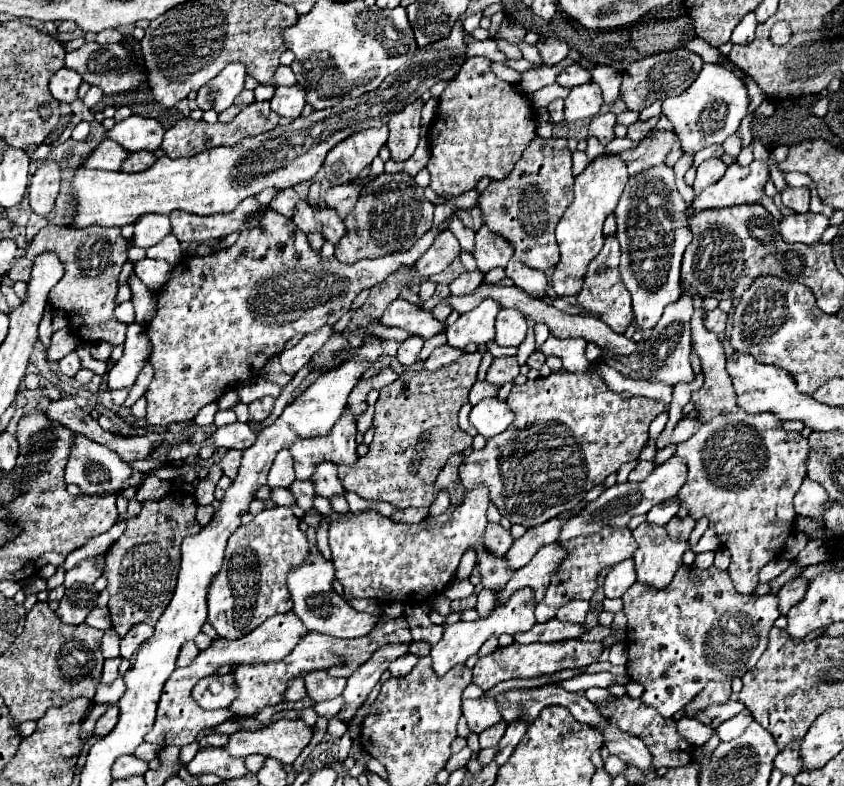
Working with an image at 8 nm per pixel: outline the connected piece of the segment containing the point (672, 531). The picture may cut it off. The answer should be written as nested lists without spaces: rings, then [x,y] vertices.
[[[674,517],[674,519],[670,519],[670,523],[666,523],[664,527],[666,527],[666,531],[668,531],[668,535],[672,537],[672,539],[688,539],[690,537],[690,531],[694,529],[694,519],[692,517],[684,517],[684,519],[678,519],[678,517]]]

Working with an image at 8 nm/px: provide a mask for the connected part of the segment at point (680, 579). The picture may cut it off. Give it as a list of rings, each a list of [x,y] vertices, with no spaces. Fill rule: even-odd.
[[[682,565],[674,575],[672,583],[664,589],[652,589],[644,583],[634,583],[624,595],[624,613],[628,617],[628,675],[644,685],[642,701],[654,707],[660,715],[672,717],[678,713],[690,699],[694,699],[706,683],[742,677],[750,671],[768,643],[768,631],[774,621],[780,617],[776,595],[740,595],[728,575],[728,571],[720,571],[714,565],[710,569],[696,569]]]

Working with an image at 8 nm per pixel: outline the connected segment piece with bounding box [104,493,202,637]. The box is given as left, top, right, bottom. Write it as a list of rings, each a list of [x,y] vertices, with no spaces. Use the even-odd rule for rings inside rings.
[[[170,493],[156,501],[142,501],[142,511],[126,519],[128,527],[124,535],[106,551],[104,579],[108,581],[106,591],[110,593],[108,609],[112,627],[120,637],[124,637],[132,625],[156,625],[168,607],[176,587],[182,539],[198,535],[202,529],[196,521],[196,509],[198,503],[190,493]]]

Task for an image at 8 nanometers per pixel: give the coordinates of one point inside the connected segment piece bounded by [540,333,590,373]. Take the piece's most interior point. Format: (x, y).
(570, 351)

